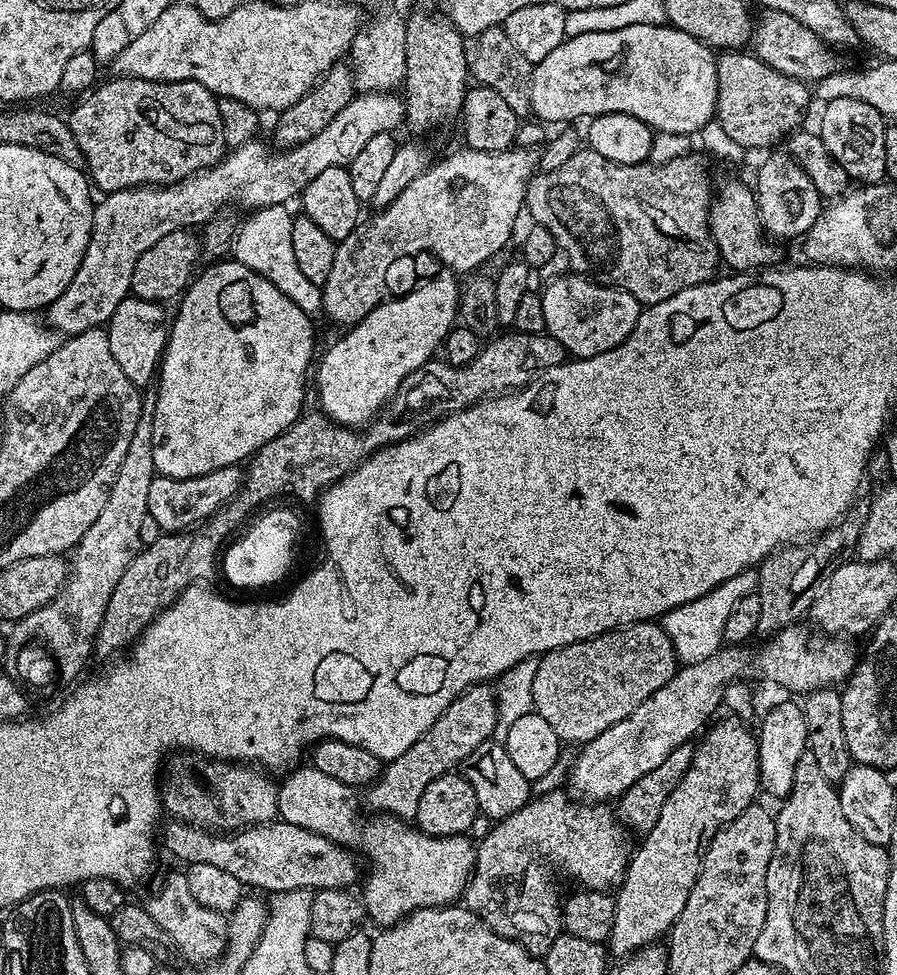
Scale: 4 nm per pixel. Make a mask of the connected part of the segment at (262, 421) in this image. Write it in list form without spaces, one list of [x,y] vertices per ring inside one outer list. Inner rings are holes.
[[[221,258],[215,262],[207,265],[209,268],[204,273],[201,271],[199,275],[193,279],[192,283],[188,285],[186,291],[183,293],[182,299],[179,301],[180,309],[177,310],[176,316],[174,312],[174,319],[170,324],[170,331],[168,333],[168,344],[164,348],[164,357],[160,362],[158,369],[158,383],[155,385],[156,397],[154,397],[154,438],[152,439],[152,449],[154,450],[154,466],[157,473],[162,476],[173,476],[174,478],[186,478],[187,476],[201,476],[202,474],[210,474],[214,470],[219,468],[231,468],[237,463],[236,456],[240,460],[247,461],[249,458],[255,456],[256,452],[260,449],[261,444],[270,442],[274,438],[278,438],[284,433],[284,429],[287,425],[293,424],[294,421],[302,414],[302,407],[300,405],[304,402],[304,383],[309,383],[310,369],[314,364],[314,356],[308,352],[312,352],[316,348],[316,332],[312,329],[312,320],[307,315],[309,314],[305,309],[300,308],[294,302],[290,302],[290,298],[286,298],[286,294],[282,294],[282,290],[278,290],[278,286],[274,286],[270,282],[266,282],[266,278],[262,278],[258,274],[254,274],[254,270],[250,270],[246,266],[242,266],[234,258]]]

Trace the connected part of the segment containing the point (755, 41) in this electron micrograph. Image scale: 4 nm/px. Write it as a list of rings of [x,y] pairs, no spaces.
[[[763,11],[754,20],[754,31],[750,41],[754,54],[764,64],[770,65],[774,70],[791,76],[794,80],[805,82],[823,82],[828,75],[837,71],[838,64],[832,55],[833,49],[824,43],[814,30],[802,26],[796,18],[790,18],[790,14],[781,12]]]

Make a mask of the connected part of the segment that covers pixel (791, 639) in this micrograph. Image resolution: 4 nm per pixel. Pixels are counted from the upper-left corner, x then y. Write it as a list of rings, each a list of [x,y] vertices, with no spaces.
[[[789,626],[780,629],[771,637],[772,640],[756,656],[756,668],[772,684],[781,684],[788,692],[807,694],[819,688],[840,686],[847,681],[854,671],[851,660],[851,643],[840,638],[825,639],[825,644],[815,640],[801,626]]]

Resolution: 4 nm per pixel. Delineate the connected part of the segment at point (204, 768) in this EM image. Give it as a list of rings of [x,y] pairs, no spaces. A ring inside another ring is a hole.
[[[177,751],[167,757],[162,768],[162,808],[165,813],[177,808],[177,813],[186,814],[187,819],[198,828],[207,828],[217,834],[232,834],[253,824],[270,824],[277,819],[280,797],[277,785],[267,780],[269,777],[255,767],[239,762],[213,760],[201,756],[199,752]]]

